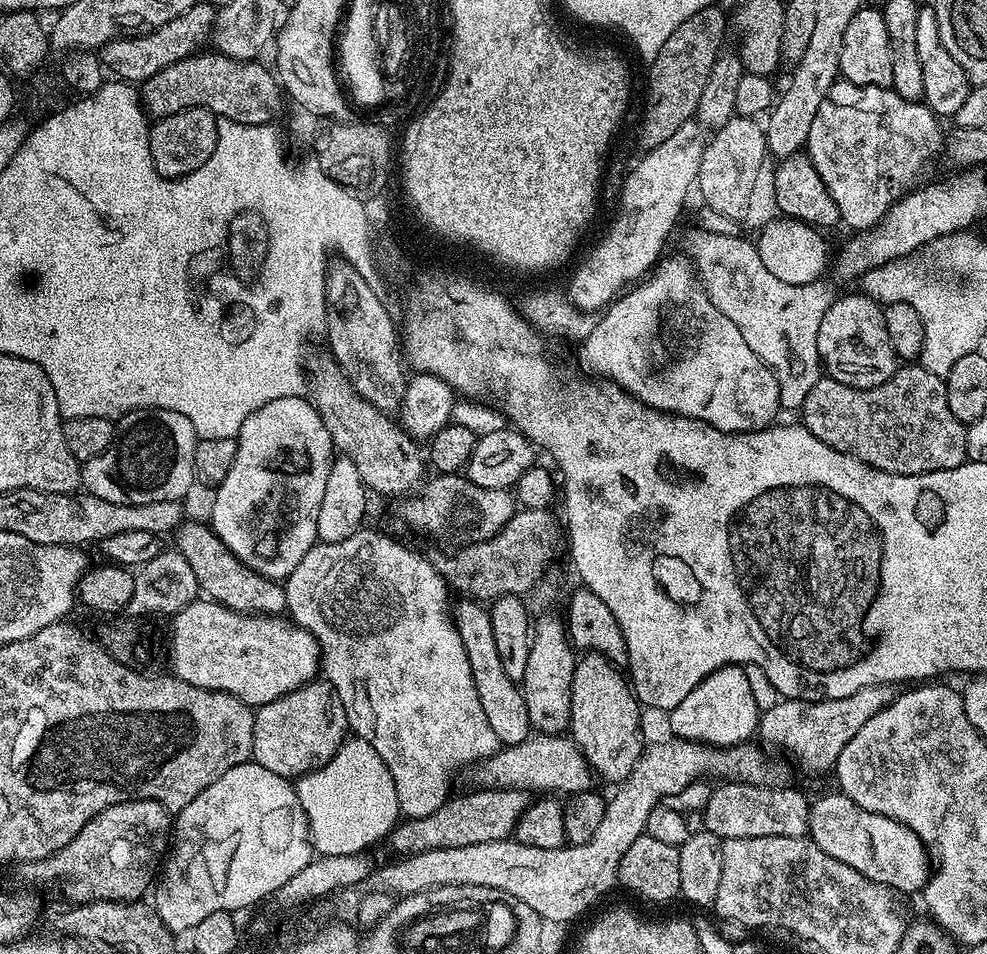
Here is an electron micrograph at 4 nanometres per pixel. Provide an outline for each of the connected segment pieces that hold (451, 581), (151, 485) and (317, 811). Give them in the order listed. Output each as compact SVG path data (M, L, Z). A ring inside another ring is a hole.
M545 508L517 509L506 526L498 534L494 534L493 538L480 543L461 545L455 553L448 550L430 552L429 560L453 591L458 590L464 593L462 595L471 596L477 601L491 602L502 596L527 595L543 579L542 574L552 558L552 547L558 540L558 526L550 513L551 511Z
M136 408L119 417L116 439L98 458L83 461L80 469L80 483L83 491L90 496L106 498L106 502L119 504L149 504L167 500L183 501L196 480L194 450L197 434L190 426L190 418L165 408Z
M362 736L347 739L330 762L299 777L294 787L307 814L313 849L319 855L363 853L376 840L385 839L402 814L390 770Z

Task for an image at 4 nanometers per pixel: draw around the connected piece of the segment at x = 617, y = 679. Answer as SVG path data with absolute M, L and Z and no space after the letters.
M584 654L577 659L572 683L572 705L570 714L570 736L580 748L581 754L597 777L609 780L612 786L619 785L634 770L641 752L644 751L645 741L640 741L640 712L642 705L636 699L633 685L629 683L619 667L612 661L599 654Z

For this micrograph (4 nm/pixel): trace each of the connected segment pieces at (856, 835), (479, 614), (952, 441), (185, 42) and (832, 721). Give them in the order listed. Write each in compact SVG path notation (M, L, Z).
M832 790L829 796L813 799L810 807L810 839L826 850L830 858L846 862L846 866L858 870L858 874L868 880L890 886L901 894L919 893L928 883L930 857L914 830L902 826L894 818L862 810L862 806L850 802L850 798L846 798L839 790Z
M468 598L462 601L464 602L460 603L457 608L455 605L453 609L453 625L458 630L459 637L462 638L462 644L466 648L471 677L474 678L474 686L482 710L485 711L489 725L494 734L497 735L500 744L503 747L516 745L532 734L523 693L517 688L513 680L507 677L506 670L503 669L499 661L489 611L473 599Z
M912 362L897 367L893 376L873 388L851 388L831 378L814 382L802 409L802 423L826 446L842 454L857 456L870 467L899 476L917 476L938 470L954 470L968 460L968 430L954 418L946 398L945 377L930 374L930 370Z
M197 2L190 6L190 10L178 14L178 18L170 18L170 22L153 28L151 32L128 34L123 38L109 40L99 49L100 62L113 77L125 82L142 82L150 78L150 74L158 74L158 70L166 70L166 66L174 66L174 62L193 55L200 46L196 44L202 43L207 36L209 39L216 23L216 13L215 7Z
M879 684L866 686L858 690L858 694L850 694L850 698L837 700L780 698L774 706L763 709L758 736L765 745L773 744L774 747L789 752L800 763L802 771L831 773L846 742L850 742L850 738L854 738L854 734L858 734L858 730L862 730L862 726L866 726L866 722L870 722L870 718L874 718L874 714L878 714L878 710L885 708L897 695L897 689L893 685Z

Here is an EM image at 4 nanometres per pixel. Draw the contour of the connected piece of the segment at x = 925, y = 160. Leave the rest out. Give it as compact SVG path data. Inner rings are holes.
M843 78L830 86L810 125L806 155L830 198L834 198L843 227L852 228L848 230L876 227L897 200L917 187L916 179L923 174L924 167L942 152L942 132L940 136L936 124L938 117L927 104L902 98L891 88L858 86Z

